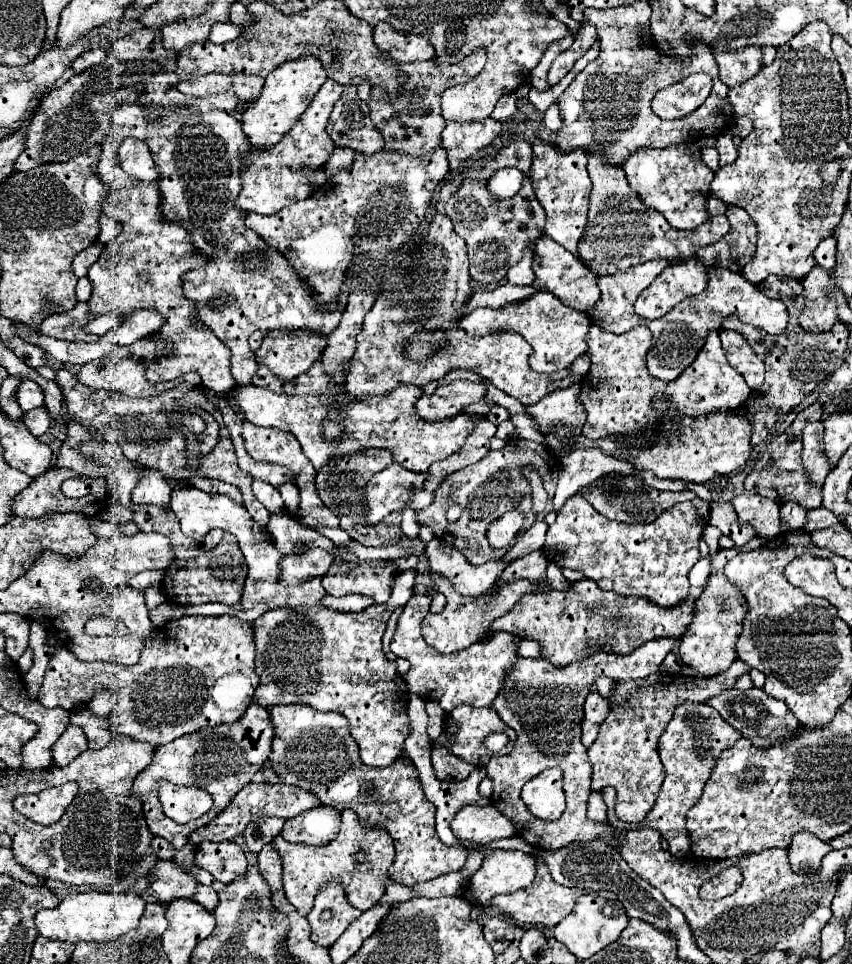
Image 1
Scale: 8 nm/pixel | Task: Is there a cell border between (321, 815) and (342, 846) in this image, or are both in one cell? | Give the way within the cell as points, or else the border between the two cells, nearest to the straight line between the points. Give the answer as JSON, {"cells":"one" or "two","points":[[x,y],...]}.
{"cells":"two","points":[[280,835],[286,842],[294,844],[326,846],[326,844],[330,844],[330,842],[336,839],[340,831],[341,813]]}

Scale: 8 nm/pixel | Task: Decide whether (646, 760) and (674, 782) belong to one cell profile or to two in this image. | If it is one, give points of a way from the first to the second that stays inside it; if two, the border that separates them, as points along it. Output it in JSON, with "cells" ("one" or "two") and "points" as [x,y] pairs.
{"cells":"two","points":[[648,812],[653,809],[664,783],[664,778],[666,778],[664,765],[658,754],[658,740],[664,733],[666,726]]}

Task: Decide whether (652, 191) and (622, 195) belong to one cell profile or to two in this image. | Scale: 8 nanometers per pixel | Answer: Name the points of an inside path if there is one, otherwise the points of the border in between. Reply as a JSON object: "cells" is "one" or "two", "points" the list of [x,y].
{"cells":"two","points":[[622,166],[632,190],[638,194],[640,200],[648,208],[653,208],[660,212],[660,214],[663,214],[668,224],[672,226]]}

